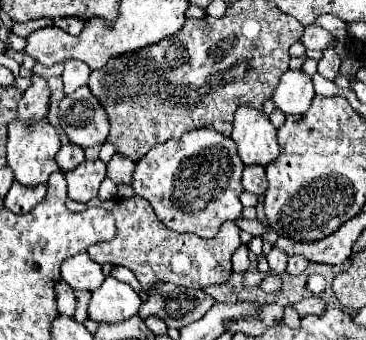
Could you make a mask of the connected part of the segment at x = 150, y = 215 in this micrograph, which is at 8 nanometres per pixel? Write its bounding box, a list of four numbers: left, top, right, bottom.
[67,196,241,290]

